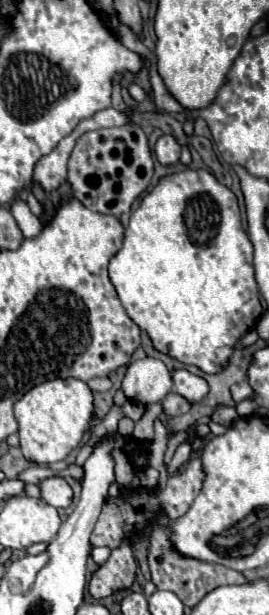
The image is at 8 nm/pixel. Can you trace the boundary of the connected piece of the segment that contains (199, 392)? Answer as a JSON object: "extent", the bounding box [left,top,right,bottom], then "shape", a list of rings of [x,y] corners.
{"extent":[172,369,208,403],"shape":[[[176,369],[172,373],[172,381],[174,381],[174,391],[178,395],[182,395],[190,403],[200,401],[208,393],[206,381],[202,377],[198,377],[198,375],[188,373],[186,369]]]}

